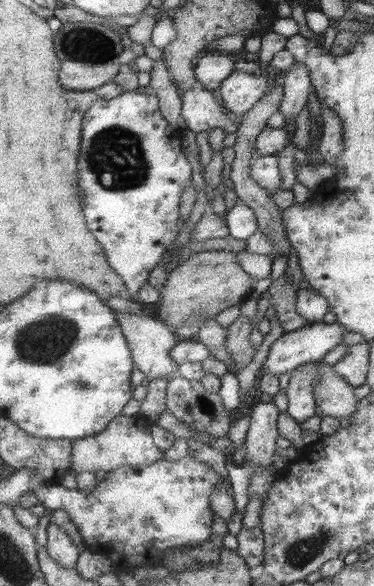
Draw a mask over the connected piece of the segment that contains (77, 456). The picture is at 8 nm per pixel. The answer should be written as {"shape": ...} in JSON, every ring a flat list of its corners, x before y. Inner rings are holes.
{"shape":[[141,412,132,416,119,415,113,419,108,427,92,437,75,439,72,446,72,463,68,473,75,477,84,472,113,472,124,466,145,468,155,464,164,458,164,450,161,450,154,441,152,427,153,421,145,417]]}

